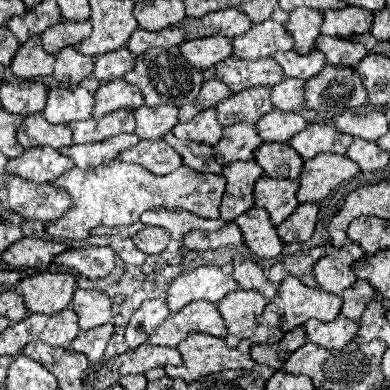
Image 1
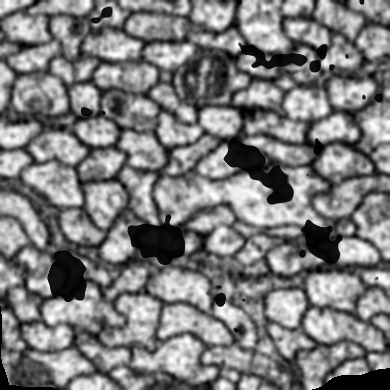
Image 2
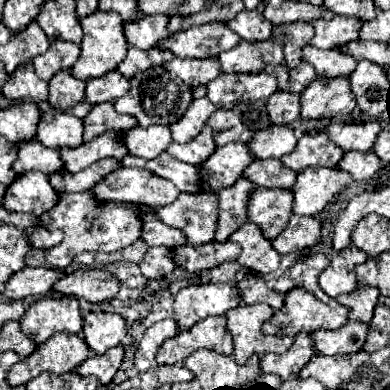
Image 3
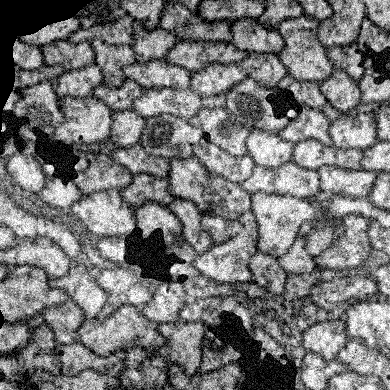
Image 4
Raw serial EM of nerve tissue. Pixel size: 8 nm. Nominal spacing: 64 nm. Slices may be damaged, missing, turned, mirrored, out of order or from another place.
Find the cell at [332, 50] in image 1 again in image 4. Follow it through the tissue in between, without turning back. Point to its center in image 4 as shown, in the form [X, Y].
[79, 84]

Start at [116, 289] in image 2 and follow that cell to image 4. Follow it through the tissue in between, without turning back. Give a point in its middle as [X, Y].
[169, 298]

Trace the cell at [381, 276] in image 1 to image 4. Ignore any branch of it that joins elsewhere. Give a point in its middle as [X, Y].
[26, 291]

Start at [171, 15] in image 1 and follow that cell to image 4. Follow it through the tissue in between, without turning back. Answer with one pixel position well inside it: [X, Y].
[247, 35]

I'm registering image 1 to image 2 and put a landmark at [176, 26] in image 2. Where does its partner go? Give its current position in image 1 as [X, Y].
[196, 22]

